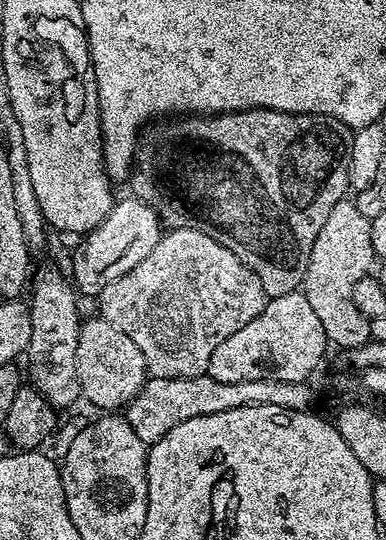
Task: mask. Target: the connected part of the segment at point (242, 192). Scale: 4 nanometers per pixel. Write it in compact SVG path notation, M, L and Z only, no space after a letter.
M256 107L246 111L193 113L188 117L169 117L158 122L153 129L153 147L149 143L142 142L135 156L135 166L131 171L133 187L137 190L134 192L146 201L152 200L162 220L177 219L181 214L185 214L190 224L202 229L217 227L213 229L218 241L227 249L231 249L231 253L235 253L235 257L239 257L239 261L243 261L243 265L247 265L247 269L251 269L255 277L259 277L266 296L272 297L298 290L304 284L307 261L311 261L311 248L315 246L315 237L319 237L319 229L323 229L331 209L335 209L335 205L346 198L345 191L350 190L349 150L353 144L353 131L350 127L338 119L329 119L325 115L300 115Z

